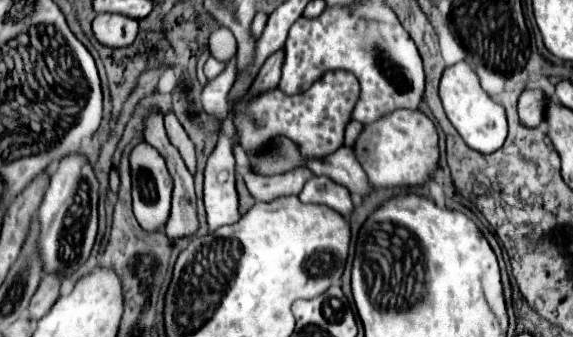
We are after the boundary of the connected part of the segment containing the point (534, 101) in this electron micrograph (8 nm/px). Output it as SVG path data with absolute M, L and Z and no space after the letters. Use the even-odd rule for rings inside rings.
M524 90L518 98L520 124L526 126L526 128L536 128L542 122L544 106L546 106L546 92L542 92L542 90Z

